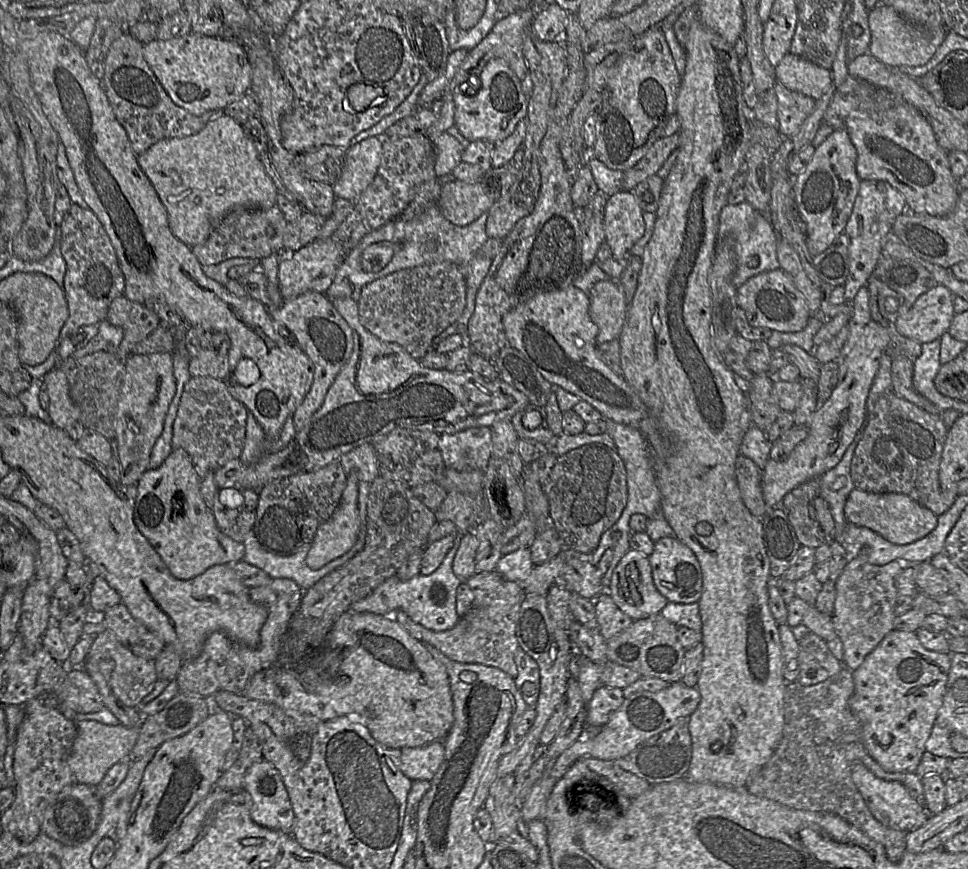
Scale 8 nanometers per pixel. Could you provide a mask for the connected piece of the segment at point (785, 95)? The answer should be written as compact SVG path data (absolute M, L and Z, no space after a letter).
M776 82L778 131L784 138L798 133L805 120L814 110L816 100L799 92L788 90Z

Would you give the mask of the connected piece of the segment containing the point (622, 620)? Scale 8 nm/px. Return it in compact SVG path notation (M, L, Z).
M601 594L595 600L598 630L606 641L629 627L633 620L623 613L608 594Z

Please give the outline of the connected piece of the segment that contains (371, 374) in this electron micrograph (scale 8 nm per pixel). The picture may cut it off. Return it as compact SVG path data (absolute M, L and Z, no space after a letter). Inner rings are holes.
M331 298L331 301L336 310L359 335L349 362L336 376L321 407L296 432L289 444L280 449L272 449L275 439L267 439L271 447L258 461L245 463L239 457L215 470L213 479L219 490L236 488L241 491L246 489L259 491L274 481L299 473L319 470L328 464L338 462L344 454L361 445L371 444L375 439L395 429L449 434L474 427L490 428L495 422L511 421L515 414L530 405L525 394L500 378L490 381L468 370L455 373L446 369L435 370L424 367L420 360L413 358L402 346L383 341L368 331L360 322L358 305L352 298ZM229 470L240 471L234 476L228 476Z

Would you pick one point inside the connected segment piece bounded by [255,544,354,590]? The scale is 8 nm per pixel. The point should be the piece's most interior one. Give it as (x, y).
(294, 567)

